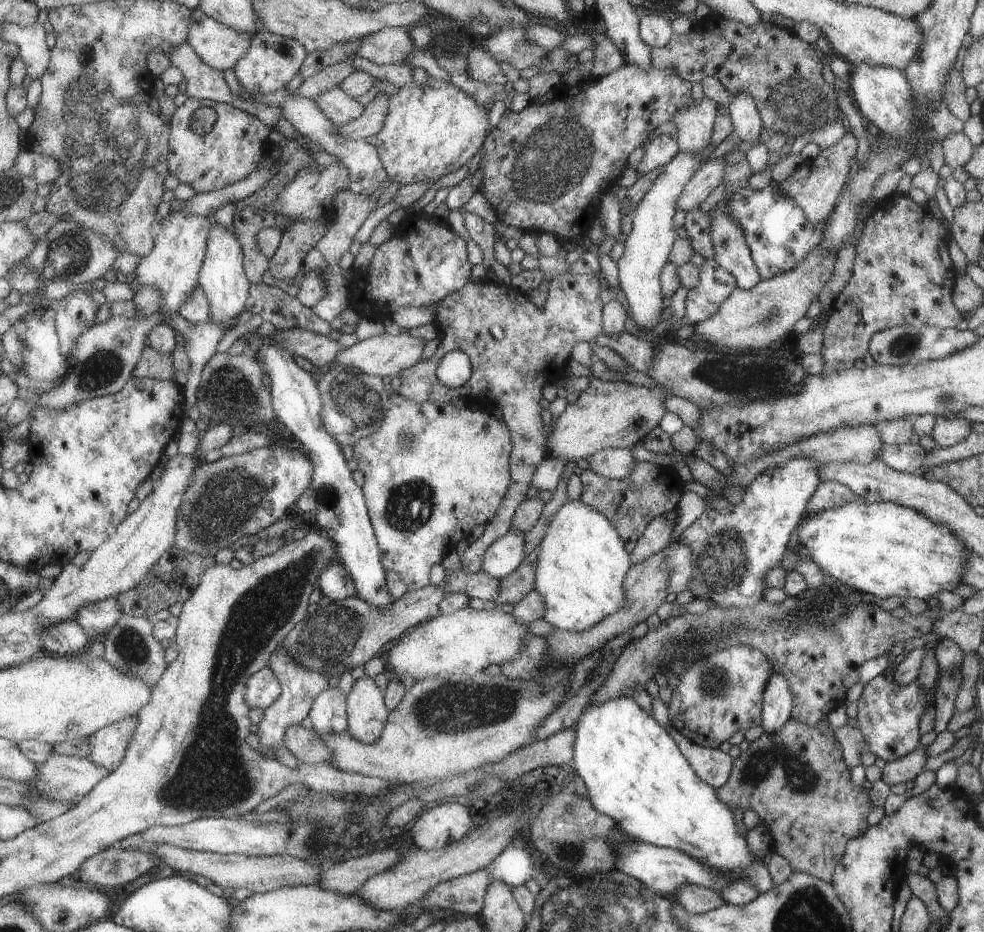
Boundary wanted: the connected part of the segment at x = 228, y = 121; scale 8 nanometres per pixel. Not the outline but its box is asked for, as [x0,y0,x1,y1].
[166,97,273,193]

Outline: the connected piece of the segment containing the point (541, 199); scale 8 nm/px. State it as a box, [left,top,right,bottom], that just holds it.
[477,63,692,247]

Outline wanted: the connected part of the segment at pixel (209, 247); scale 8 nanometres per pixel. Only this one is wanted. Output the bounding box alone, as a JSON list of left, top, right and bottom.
[198,224,250,330]

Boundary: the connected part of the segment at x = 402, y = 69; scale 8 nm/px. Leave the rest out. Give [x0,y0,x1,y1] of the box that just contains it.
[347,53,413,88]

